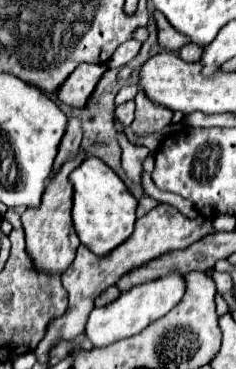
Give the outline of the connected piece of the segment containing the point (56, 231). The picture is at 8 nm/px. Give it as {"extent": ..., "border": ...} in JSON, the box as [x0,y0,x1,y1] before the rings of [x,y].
{"extent":[22,151,86,273],"border":[[[80,151],[74,159],[70,159],[68,163],[64,163],[60,167],[60,171],[52,177],[50,185],[44,191],[42,197],[42,205],[38,209],[26,209],[22,213],[22,227],[26,231],[26,251],[32,257],[32,261],[48,273],[64,273],[68,269],[68,265],[74,261],[76,249],[80,245],[80,239],[74,231],[72,225],[72,217],[70,217],[70,209],[72,209],[72,193],[74,187],[70,183],[70,173],[86,159],[86,153]]]}

